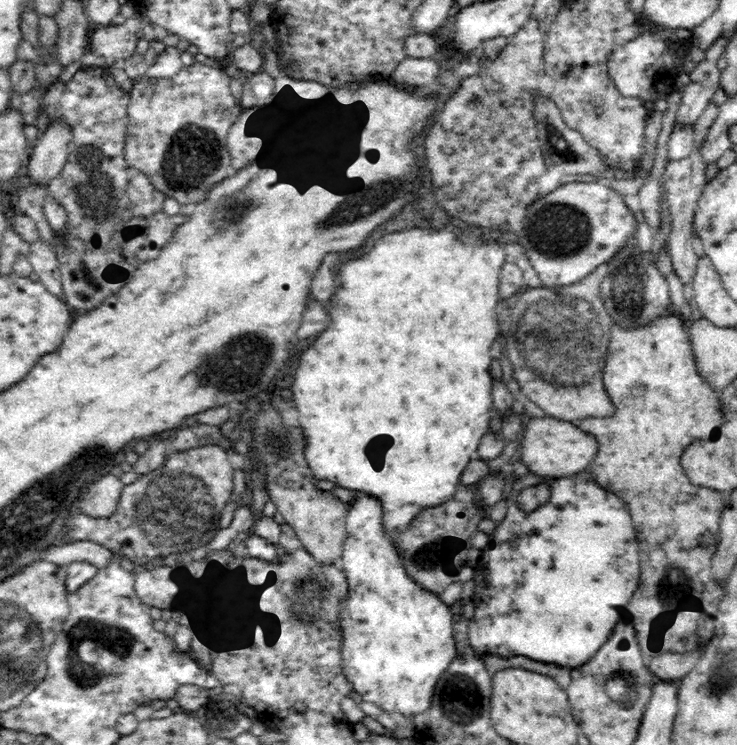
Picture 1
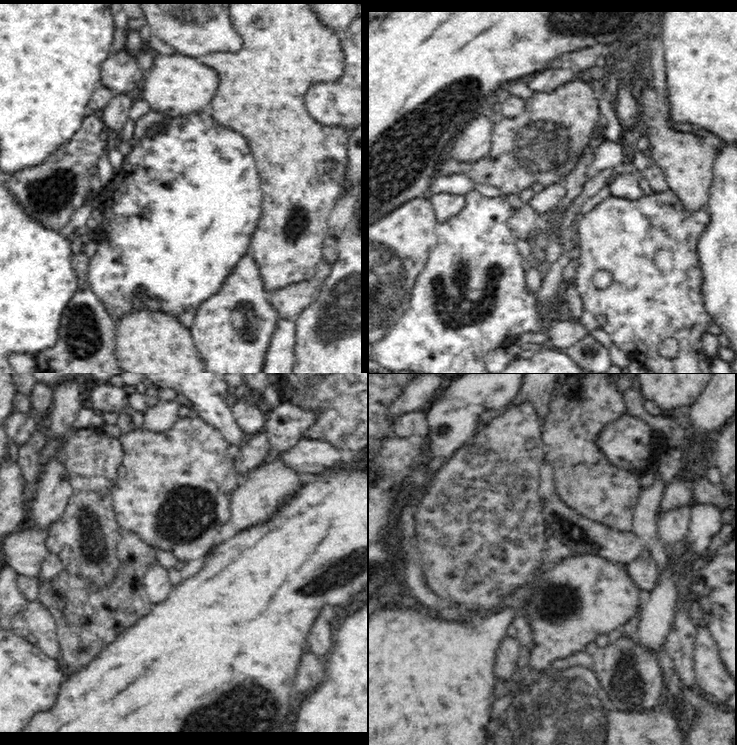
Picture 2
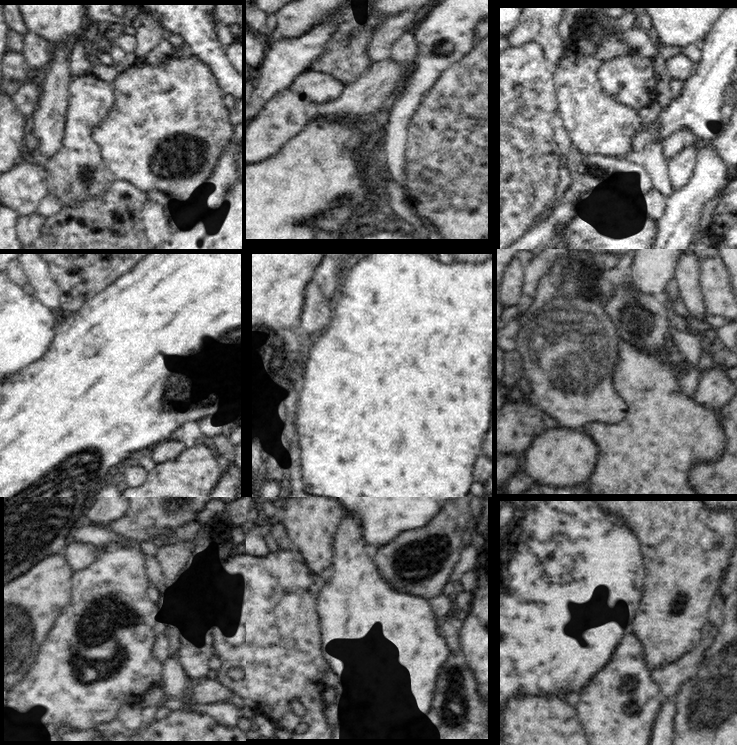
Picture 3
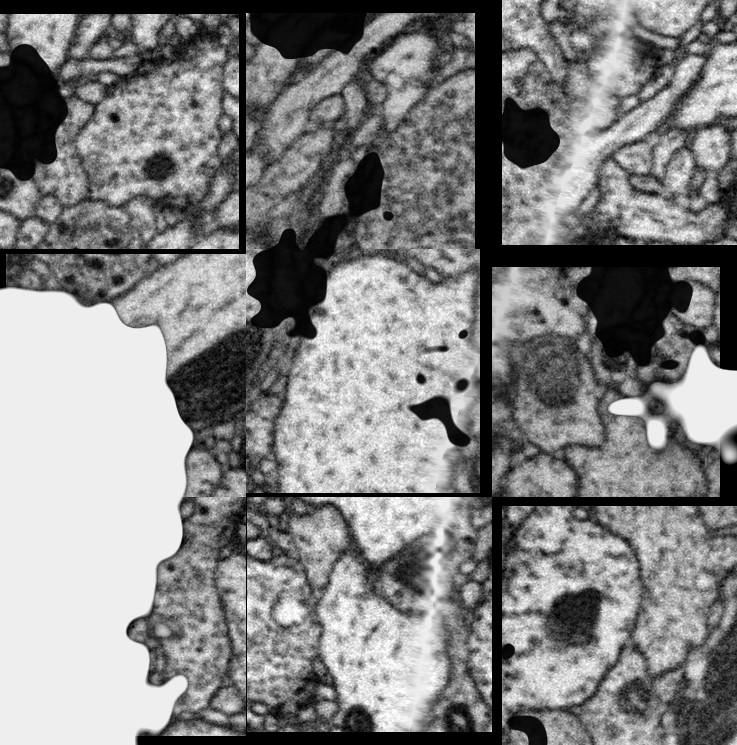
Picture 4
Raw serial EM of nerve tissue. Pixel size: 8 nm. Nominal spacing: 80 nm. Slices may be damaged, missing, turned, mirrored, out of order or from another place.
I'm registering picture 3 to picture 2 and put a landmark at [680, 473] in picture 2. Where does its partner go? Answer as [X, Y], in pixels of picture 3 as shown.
[691, 107]

